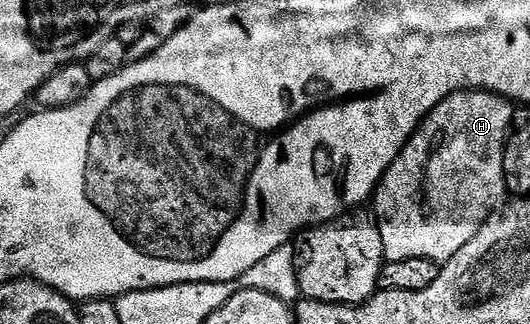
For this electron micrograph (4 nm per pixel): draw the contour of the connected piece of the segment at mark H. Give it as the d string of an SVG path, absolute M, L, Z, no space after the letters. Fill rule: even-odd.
M462 90L456 94L450 94L448 98L441 100L441 104L437 104L437 108L433 108L433 112L429 112L427 119L405 144L405 148L397 156L397 160L393 160L393 164L384 172L382 180L375 187L373 217L381 232L383 256L387 262L420 258L421 260L433 260L440 264L446 264L453 256L457 256L457 252L461 252L461 248L465 248L465 244L469 244L469 240L473 240L473 236L477 236L477 232L485 224L487 217L490 216L492 210L496 209L504 201L507 194L505 172L503 171L503 149L511 129L512 113L513 106L508 99L501 98L497 94L490 94L484 90Z

